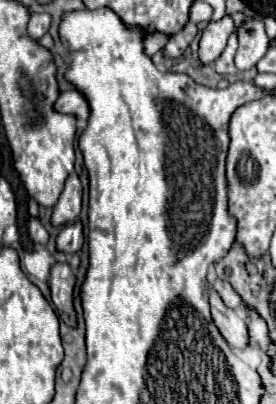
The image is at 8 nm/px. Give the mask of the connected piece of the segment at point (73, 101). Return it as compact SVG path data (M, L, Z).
M76 89L64 91L60 93L60 97L54 103L54 109L58 113L66 113L66 115L74 115L80 123L84 123L88 119L88 103L84 101L82 93Z

